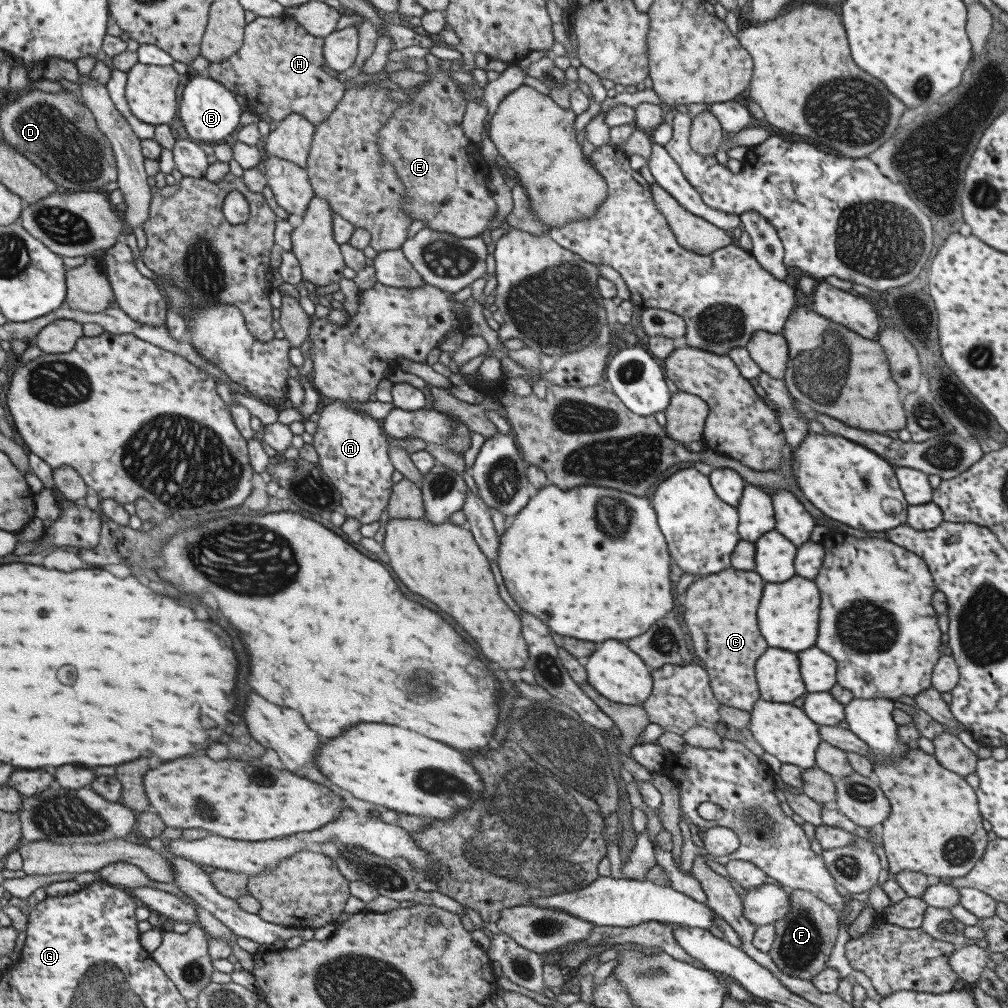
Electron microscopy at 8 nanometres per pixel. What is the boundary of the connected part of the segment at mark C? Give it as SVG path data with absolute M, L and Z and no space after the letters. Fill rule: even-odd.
M731 566L715 574L699 578L701 580L695 580L685 590L685 598L683 598L683 622L687 624L687 632L691 636L691 646L709 675L713 696L720 704L749 713L753 703L760 698L754 675L755 661L763 655L767 648L767 644L761 638L757 624L755 624L755 610L757 610L765 583L754 570L737 570Z

